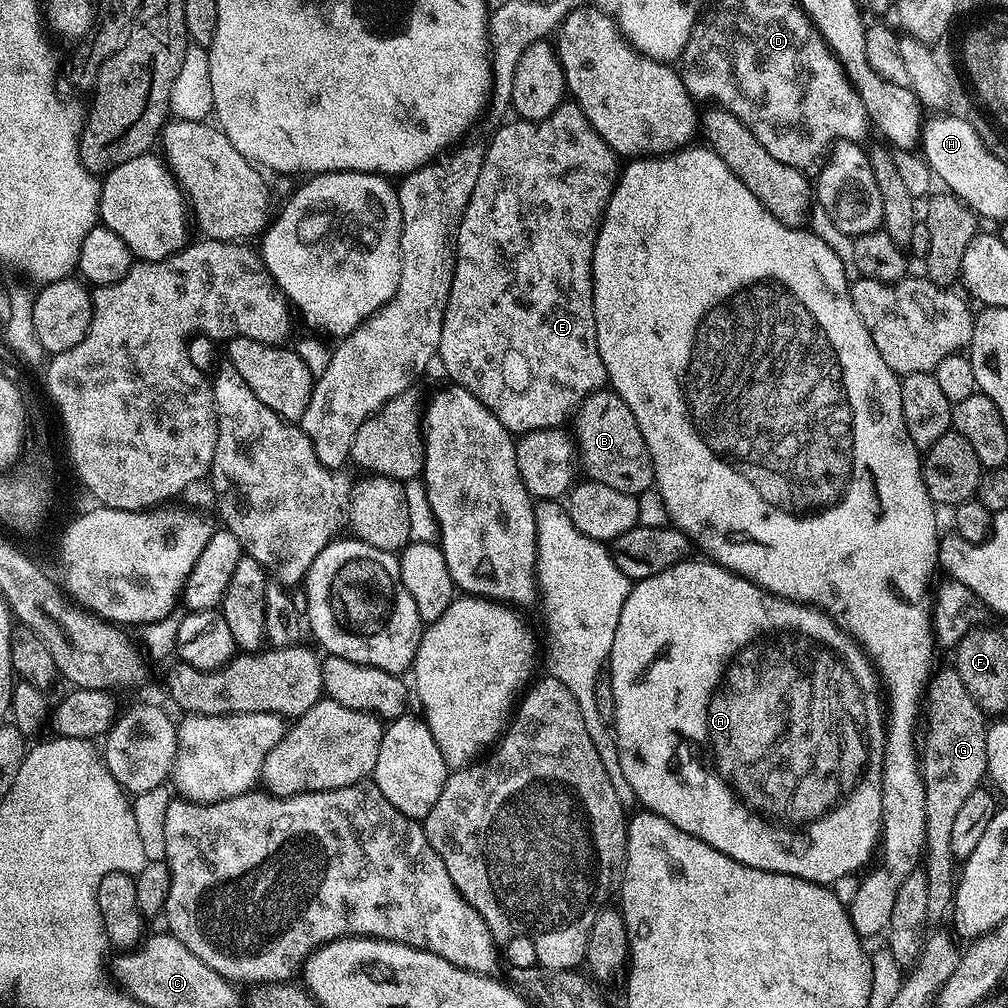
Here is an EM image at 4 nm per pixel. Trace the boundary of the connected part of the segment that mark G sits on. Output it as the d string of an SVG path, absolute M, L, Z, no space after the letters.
M948 666L935 673L930 684L930 691L926 696L926 720L928 716L928 733L922 736L922 775L926 790L926 853L923 857L923 867L926 870L927 897L930 902L929 913L944 912L953 907L956 898L958 880L958 862L953 859L950 850L950 830L954 826L954 817L958 815L958 806L974 794L976 788L981 787L982 781L988 775L986 762L986 734L989 721L983 710L970 698L966 686L962 686L962 678L958 678L955 667Z

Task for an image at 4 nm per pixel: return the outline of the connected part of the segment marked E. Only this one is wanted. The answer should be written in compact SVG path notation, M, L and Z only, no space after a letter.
M574 102L559 104L550 114L541 120L513 119L513 124L504 124L492 136L488 149L483 149L482 170L478 170L478 182L470 194L470 202L460 219L456 231L456 269L450 286L450 294L442 322L442 342L438 353L439 363L444 363L444 372L451 383L458 388L465 388L482 406L486 406L513 434L538 431L543 428L559 429L563 420L573 415L581 402L591 392L601 391L608 384L608 371L602 366L598 354L598 338L594 322L594 298L592 297L592 259L594 246L600 233L600 222L610 202L610 194L616 189L616 181L622 171L621 161L615 150L608 145L590 126L586 114Z

